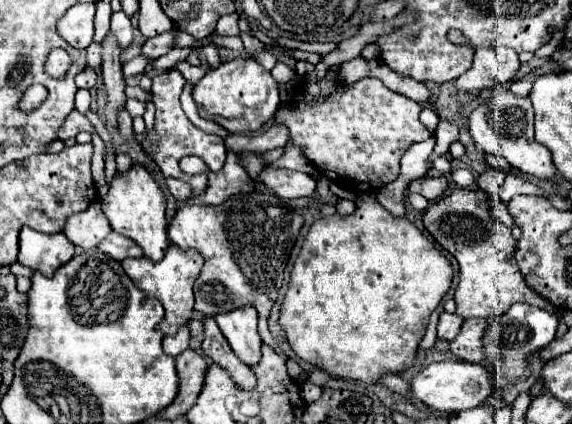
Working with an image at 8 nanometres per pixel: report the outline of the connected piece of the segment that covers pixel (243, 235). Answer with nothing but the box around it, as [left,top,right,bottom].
[168,193,304,347]

